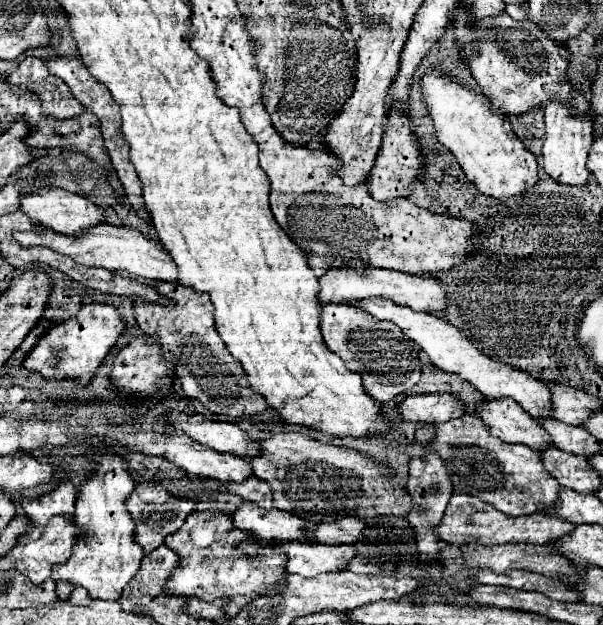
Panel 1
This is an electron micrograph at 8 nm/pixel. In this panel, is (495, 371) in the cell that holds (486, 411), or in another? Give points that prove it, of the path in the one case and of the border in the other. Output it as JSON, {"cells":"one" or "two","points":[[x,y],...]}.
{"cells":"two","points":[[485,399],[499,400],[507,397],[512,398],[512,400],[515,400],[532,418],[535,418],[537,420]]}

